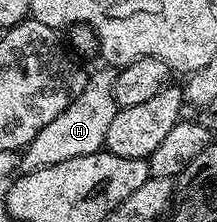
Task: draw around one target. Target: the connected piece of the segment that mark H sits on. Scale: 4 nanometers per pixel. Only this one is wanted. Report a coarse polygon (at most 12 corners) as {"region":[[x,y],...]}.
{"region":[[114,73],[90,75],[19,156],[22,173],[105,147]]}

